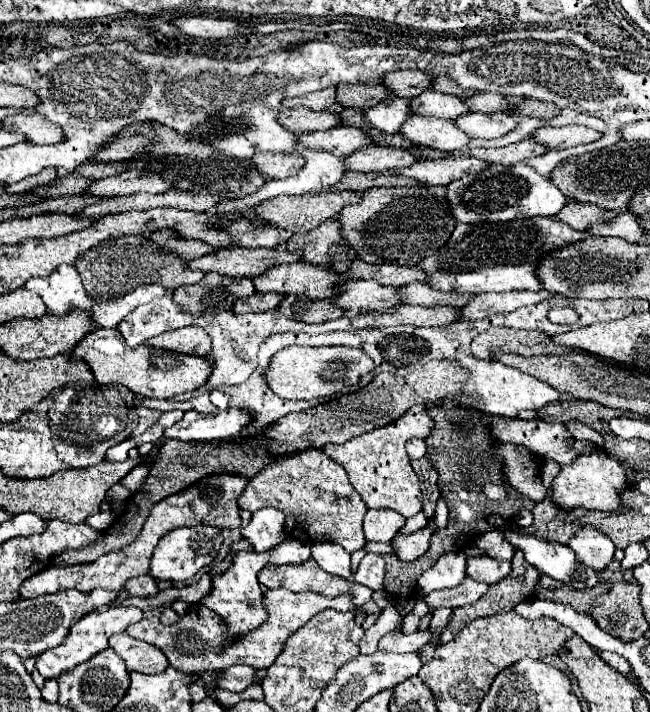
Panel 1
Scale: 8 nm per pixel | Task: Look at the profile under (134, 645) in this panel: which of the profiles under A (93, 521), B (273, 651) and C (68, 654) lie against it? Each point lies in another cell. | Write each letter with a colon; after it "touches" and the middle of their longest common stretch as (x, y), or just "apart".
A: apart
B: touches (151, 644)
C: touches (114, 634)

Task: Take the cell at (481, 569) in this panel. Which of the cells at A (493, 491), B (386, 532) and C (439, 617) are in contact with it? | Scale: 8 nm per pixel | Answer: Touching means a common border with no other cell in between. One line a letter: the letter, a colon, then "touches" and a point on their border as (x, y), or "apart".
A: apart
B: apart
C: apart

